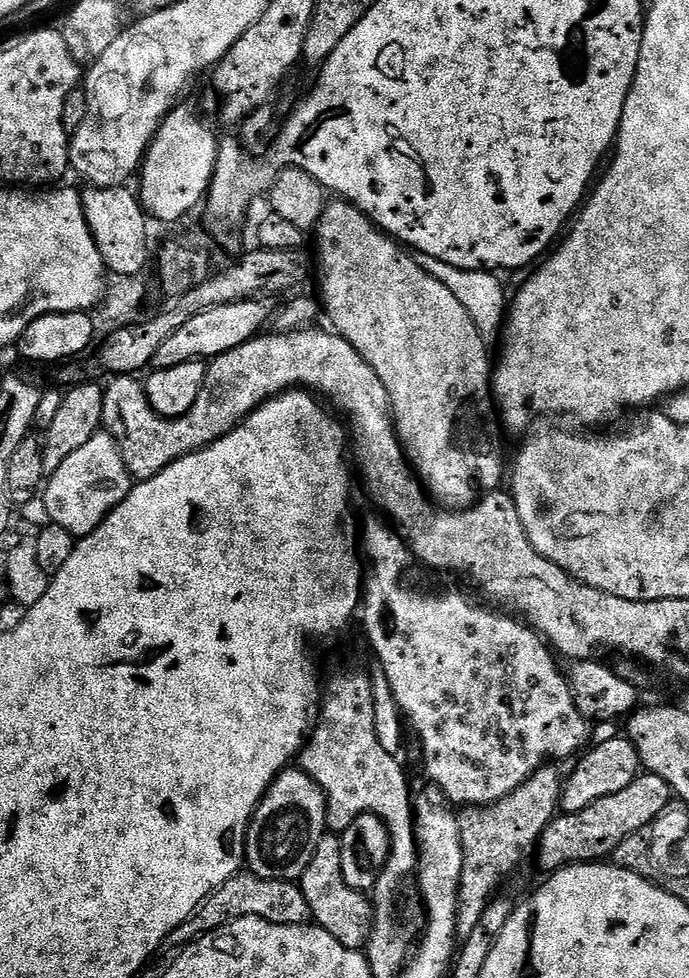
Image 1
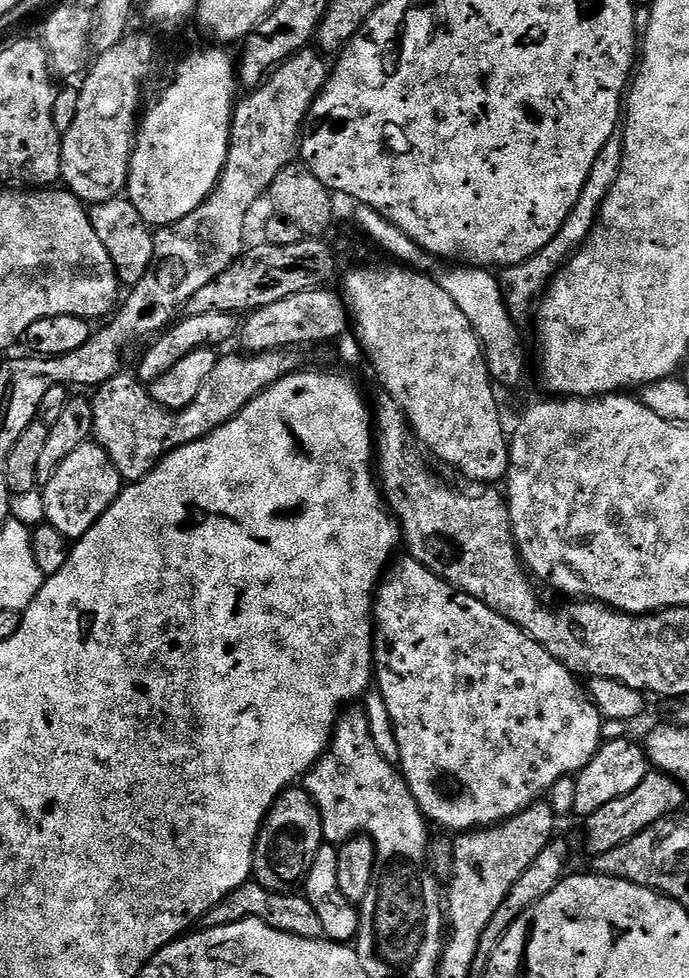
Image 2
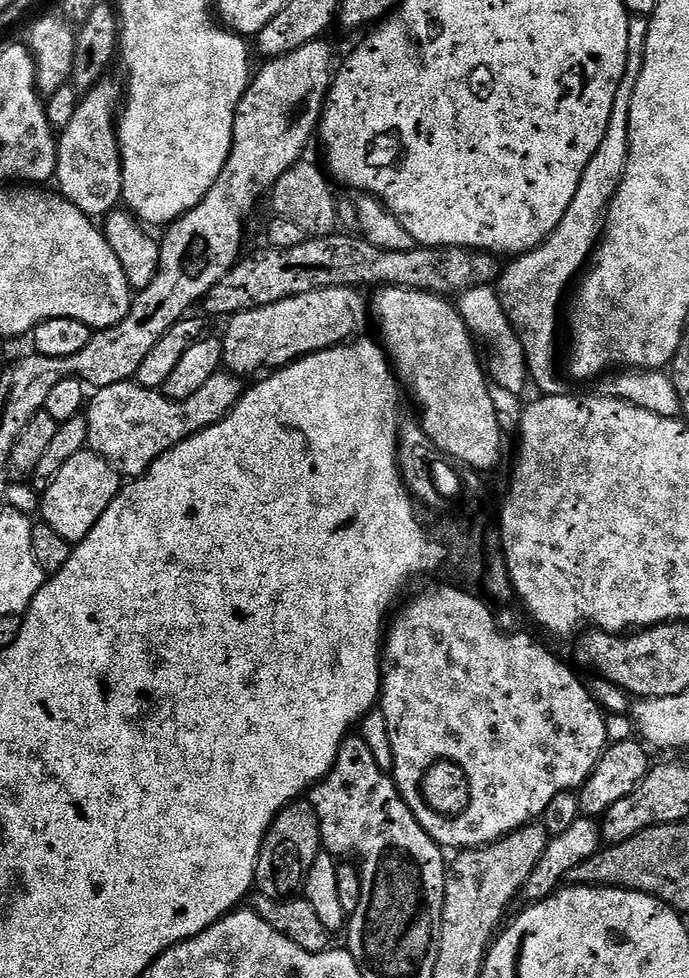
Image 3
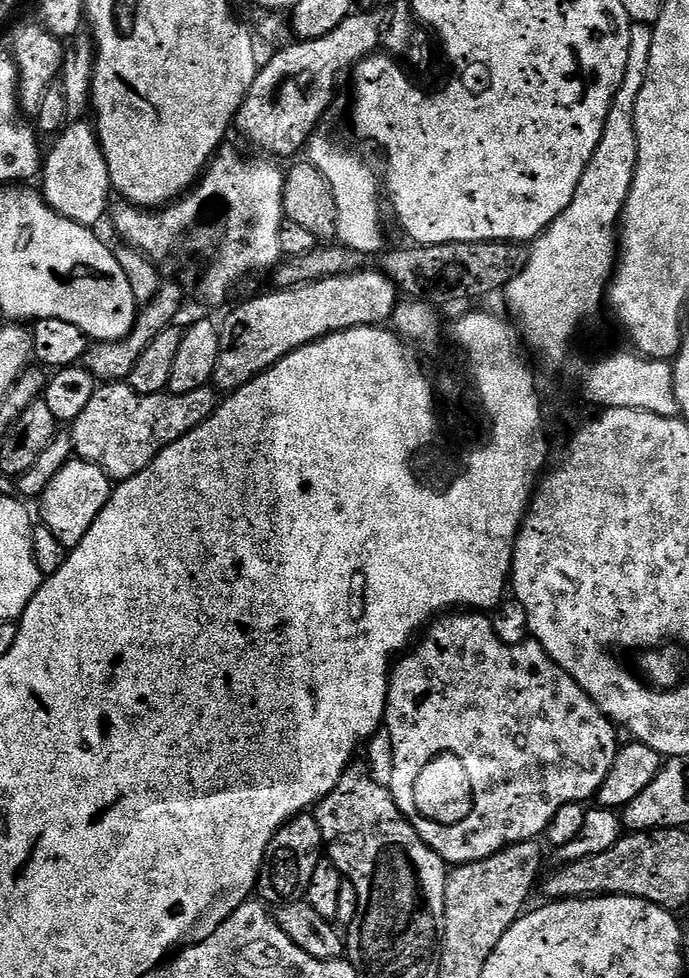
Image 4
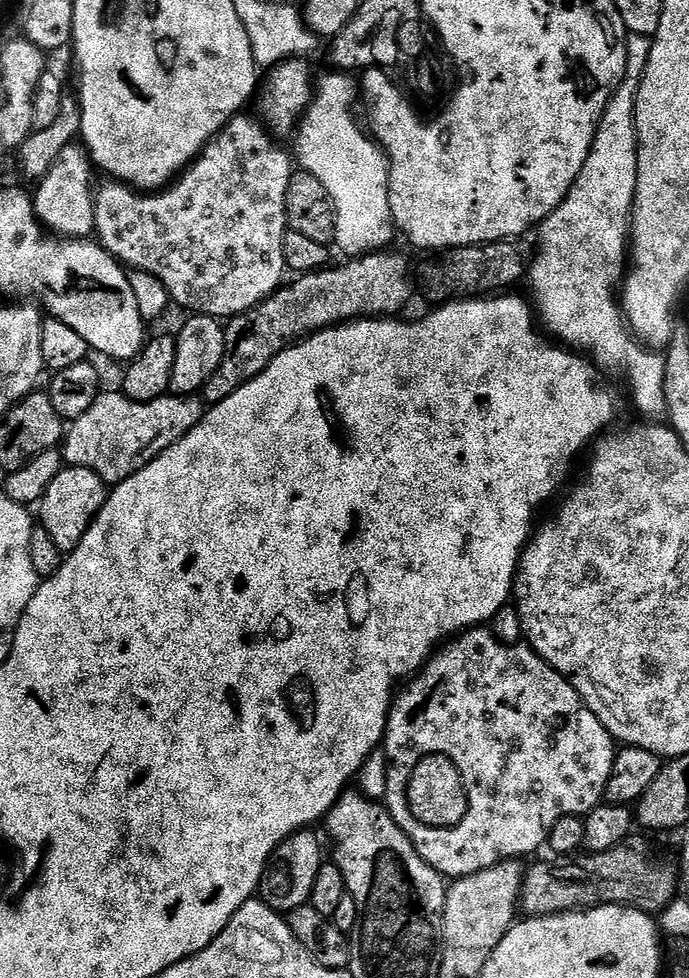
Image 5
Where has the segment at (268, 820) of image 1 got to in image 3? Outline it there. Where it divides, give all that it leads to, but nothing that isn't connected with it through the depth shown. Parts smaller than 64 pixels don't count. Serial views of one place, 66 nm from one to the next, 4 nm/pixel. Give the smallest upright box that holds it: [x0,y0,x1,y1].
[255,802,322,897]

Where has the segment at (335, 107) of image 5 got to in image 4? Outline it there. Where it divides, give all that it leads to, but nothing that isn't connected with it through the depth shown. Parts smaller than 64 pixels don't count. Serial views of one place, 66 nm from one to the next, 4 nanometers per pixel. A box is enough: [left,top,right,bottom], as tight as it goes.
[306,134,385,258]

